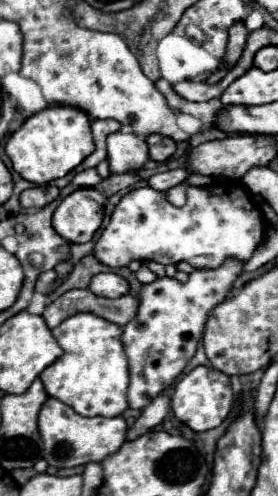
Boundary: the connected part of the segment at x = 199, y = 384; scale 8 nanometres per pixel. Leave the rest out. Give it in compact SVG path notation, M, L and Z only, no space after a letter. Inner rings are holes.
M196 367L188 375L184 375L176 383L172 403L170 403L174 417L186 423L192 431L208 431L218 427L228 417L232 405L234 405L234 391L230 387L228 375L212 367Z

